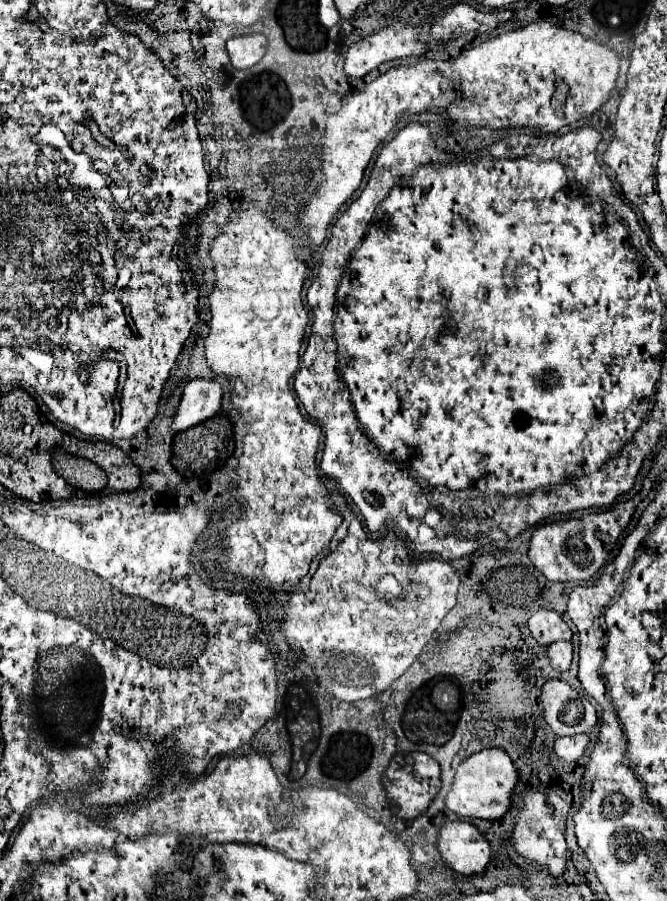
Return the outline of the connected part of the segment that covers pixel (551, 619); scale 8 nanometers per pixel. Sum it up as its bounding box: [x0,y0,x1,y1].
[528,609,572,647]

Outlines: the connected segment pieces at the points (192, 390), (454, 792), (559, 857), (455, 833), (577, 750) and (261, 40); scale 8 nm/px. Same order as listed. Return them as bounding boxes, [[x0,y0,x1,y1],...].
[[170,379,222,433],[446,749,518,819],[512,791,570,877],[436,821,492,875],[554,735,588,761],[228,33,266,69]]

